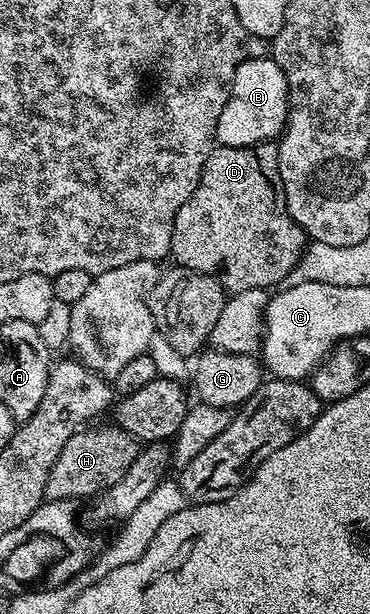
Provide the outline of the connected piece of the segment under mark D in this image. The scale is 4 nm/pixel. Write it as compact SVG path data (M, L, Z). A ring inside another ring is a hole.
M274 146L220 147L209 153L197 189L181 205L173 225L171 255L180 267L211 275L227 293L245 289L274 288L282 284L303 255L305 236L287 212L283 182L279 176L279 153Z

